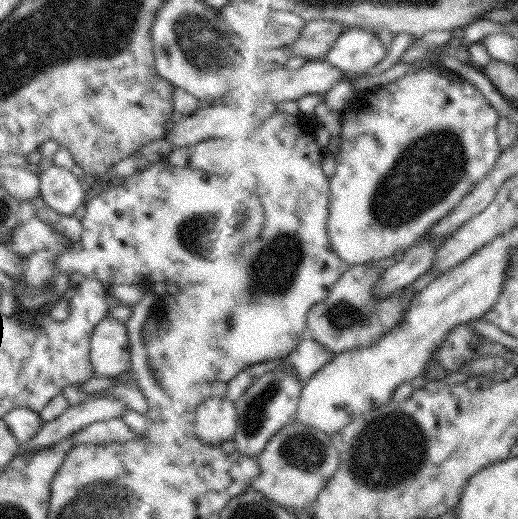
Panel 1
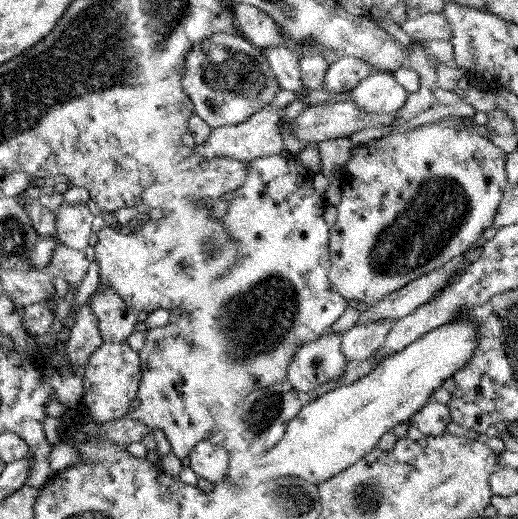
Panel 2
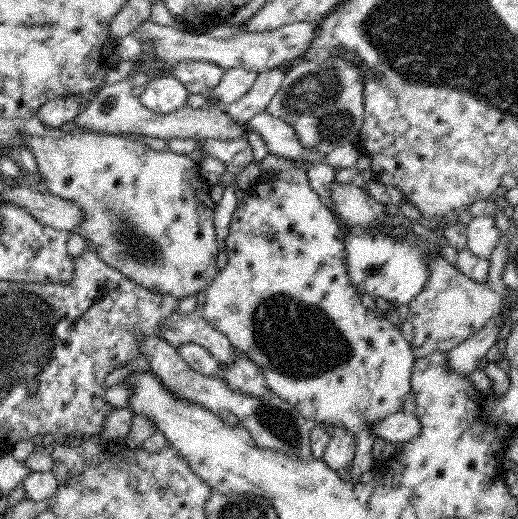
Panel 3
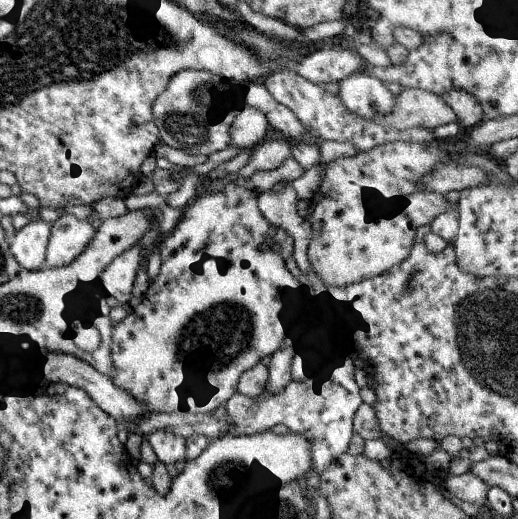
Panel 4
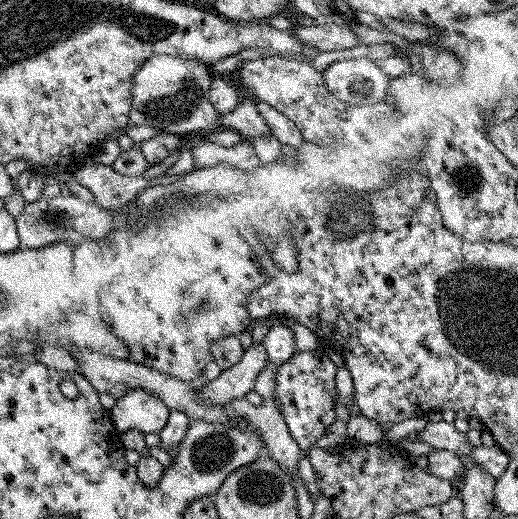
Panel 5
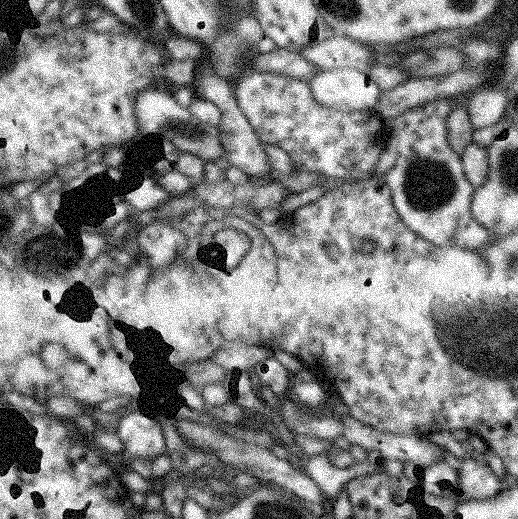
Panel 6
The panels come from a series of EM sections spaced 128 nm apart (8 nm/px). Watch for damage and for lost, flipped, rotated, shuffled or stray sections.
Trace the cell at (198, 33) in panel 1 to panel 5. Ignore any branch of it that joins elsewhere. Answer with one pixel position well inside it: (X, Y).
(170, 94)

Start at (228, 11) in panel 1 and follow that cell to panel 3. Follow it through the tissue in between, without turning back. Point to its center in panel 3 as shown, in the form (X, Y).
(258, 100)

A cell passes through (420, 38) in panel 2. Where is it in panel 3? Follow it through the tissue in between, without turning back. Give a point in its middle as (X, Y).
(260, 52)

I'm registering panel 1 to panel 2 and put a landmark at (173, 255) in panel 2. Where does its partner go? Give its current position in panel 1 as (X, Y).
(163, 221)

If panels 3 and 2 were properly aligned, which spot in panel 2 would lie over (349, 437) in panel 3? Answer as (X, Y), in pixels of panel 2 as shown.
(199, 438)

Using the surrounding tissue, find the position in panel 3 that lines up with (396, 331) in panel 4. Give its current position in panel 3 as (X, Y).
(121, 331)

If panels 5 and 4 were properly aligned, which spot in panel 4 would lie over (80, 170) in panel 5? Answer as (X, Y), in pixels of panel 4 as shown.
(107, 189)

